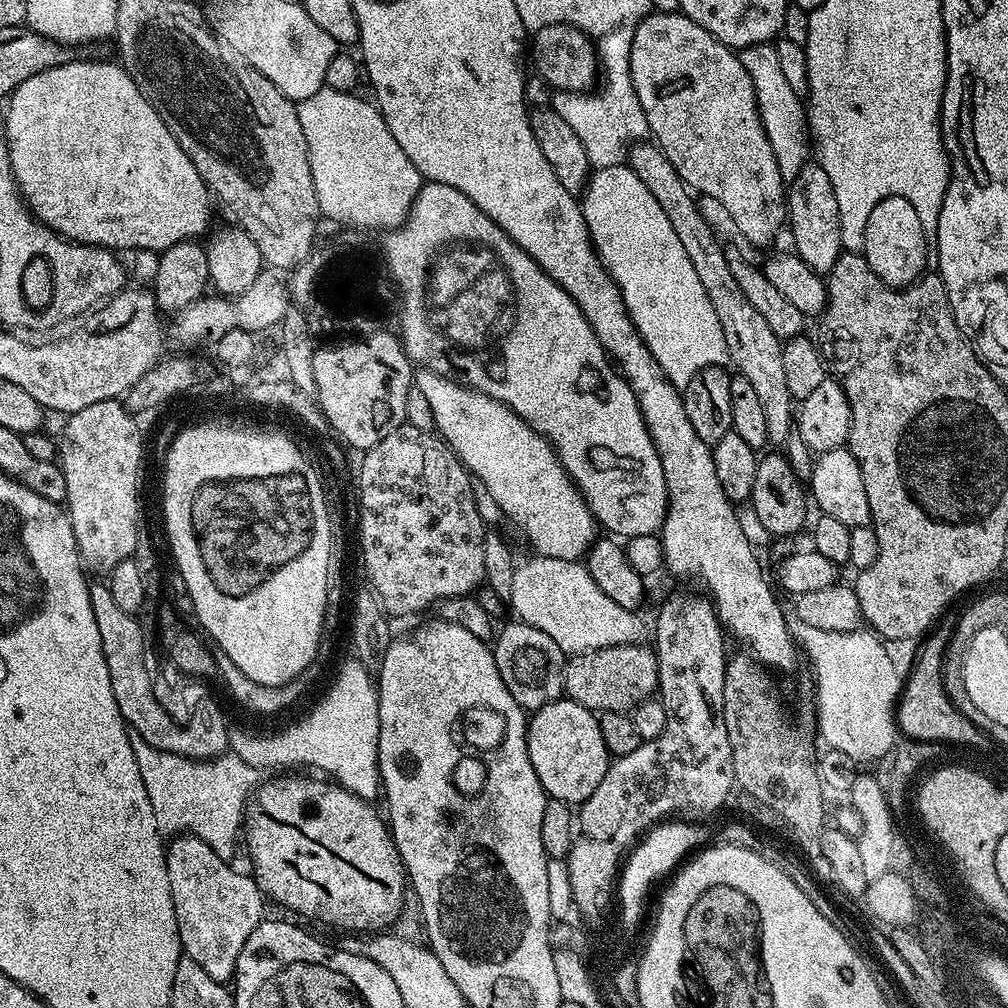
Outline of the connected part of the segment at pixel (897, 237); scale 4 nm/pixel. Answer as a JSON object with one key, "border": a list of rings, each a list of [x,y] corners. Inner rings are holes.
{"border":[[[889,196],[878,206],[874,206],[874,210],[870,210],[870,218],[866,218],[862,254],[872,273],[888,287],[902,289],[915,284],[925,275],[924,267],[930,264],[930,241],[926,238],[926,230],[922,230],[922,222],[918,222],[918,210],[914,210],[914,206],[910,206],[910,202],[906,202],[906,198],[901,196]]]}

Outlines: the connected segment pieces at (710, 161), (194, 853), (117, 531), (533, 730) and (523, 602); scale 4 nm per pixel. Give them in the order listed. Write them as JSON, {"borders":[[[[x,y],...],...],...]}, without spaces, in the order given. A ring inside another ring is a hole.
{"borders":[[[[657,12],[645,16],[643,23],[636,28],[634,42],[631,50],[631,74],[634,82],[634,90],[638,102],[646,114],[649,133],[654,137],[655,143],[664,152],[666,158],[674,166],[674,170],[684,179],[693,193],[701,197],[709,196],[712,200],[717,200],[724,207],[726,215],[732,219],[732,224],[749,240],[752,244],[768,244],[780,232],[780,227],[785,227],[788,215],[788,205],[786,203],[786,181],[782,178],[780,167],[776,161],[774,150],[768,141],[768,135],[764,129],[764,123],[760,120],[760,109],[756,104],[756,90],[750,74],[746,74],[746,66],[742,66],[739,55],[733,49],[728,48],[721,40],[714,38],[698,22],[694,22],[680,12]]],[[[181,835],[166,851],[183,955],[198,962],[214,982],[227,985],[236,975],[238,954],[242,954],[246,938],[260,925],[260,911],[266,905],[260,886],[251,875],[235,872],[229,861],[216,856],[197,836]]],[[[116,400],[94,402],[94,406],[71,413],[65,420],[58,456],[66,478],[66,511],[72,519],[76,545],[89,569],[111,570],[133,555],[136,530],[142,524],[136,497],[141,433]]],[[[567,698],[555,700],[531,713],[528,753],[545,793],[564,800],[569,806],[583,804],[594,790],[598,790],[598,782],[602,782],[610,763],[604,729],[597,713]]],[[[539,554],[515,565],[510,606],[523,623],[542,630],[569,657],[641,639],[644,624],[636,612],[618,606],[598,586],[583,563]]]]}

